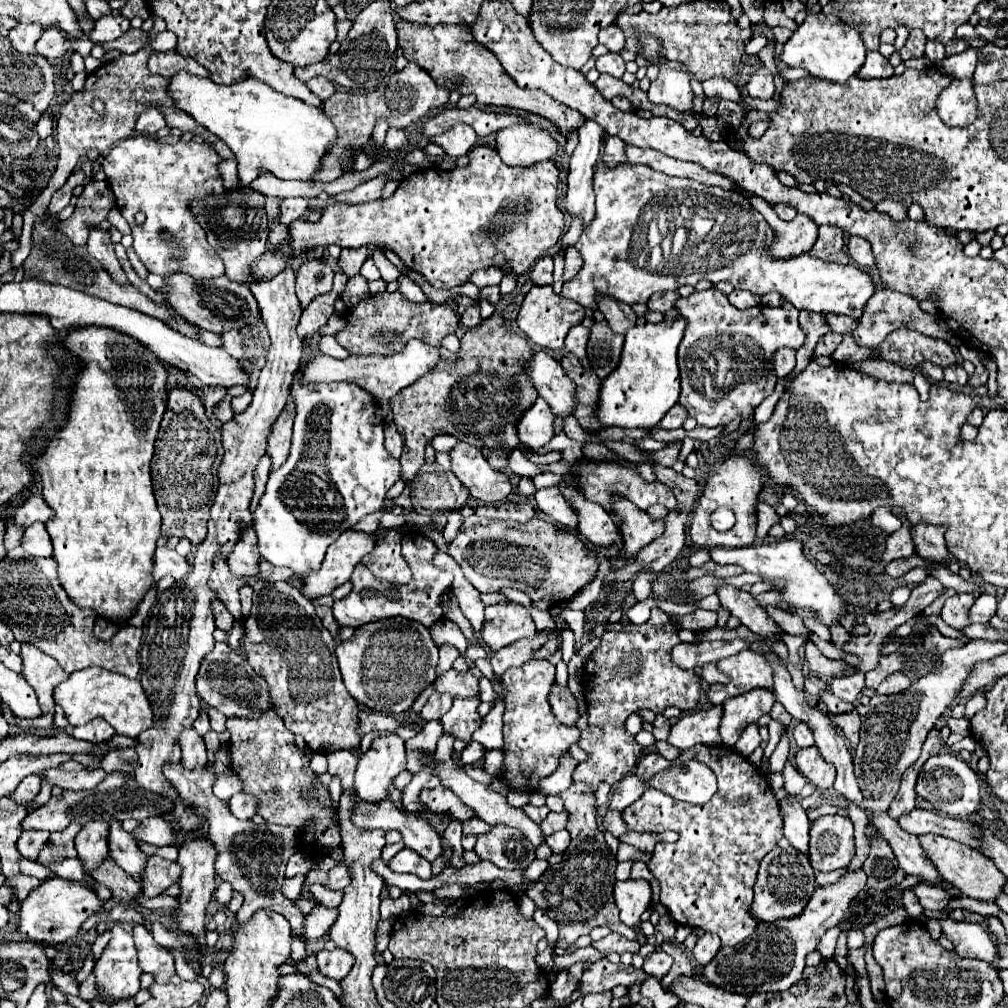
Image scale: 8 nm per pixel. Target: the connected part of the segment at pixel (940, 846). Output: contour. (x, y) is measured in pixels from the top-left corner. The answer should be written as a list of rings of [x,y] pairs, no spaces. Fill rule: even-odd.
[[[922,834],[920,846],[922,846],[926,858],[938,870],[938,874],[942,878],[946,878],[950,884],[954,884],[964,896],[994,902],[996,896],[1002,894],[1002,886],[1006,884],[1006,878],[1002,878],[1002,872],[998,872],[996,866],[988,858],[982,858],[982,854],[978,854],[976,848],[956,842],[956,840],[950,840],[950,838],[936,836],[936,834]]]

